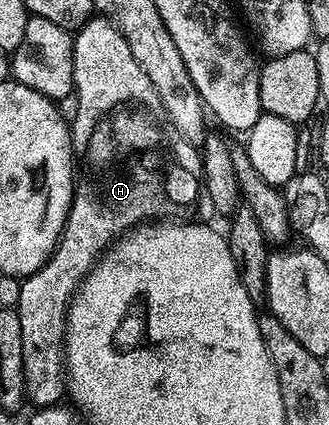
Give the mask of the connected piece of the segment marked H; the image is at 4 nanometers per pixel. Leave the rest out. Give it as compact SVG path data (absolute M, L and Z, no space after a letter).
M92 16L73 34L73 80L77 96L77 116L70 122L71 146L77 159L75 195L55 251L43 267L19 283L19 319L21 320L21 356L25 376L26 401L32 407L57 406L65 398L65 359L63 333L67 331L67 309L71 297L79 289L88 272L107 247L128 230L148 220L171 220L182 210L190 211L201 193L203 160L200 151L188 149L189 143L169 120L157 88L149 84L149 76L141 72L141 64L133 60L133 48L125 40L114 21L107 16Z

